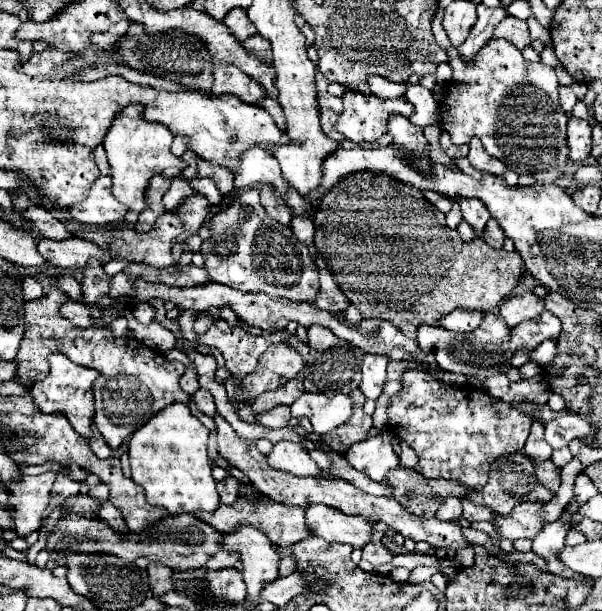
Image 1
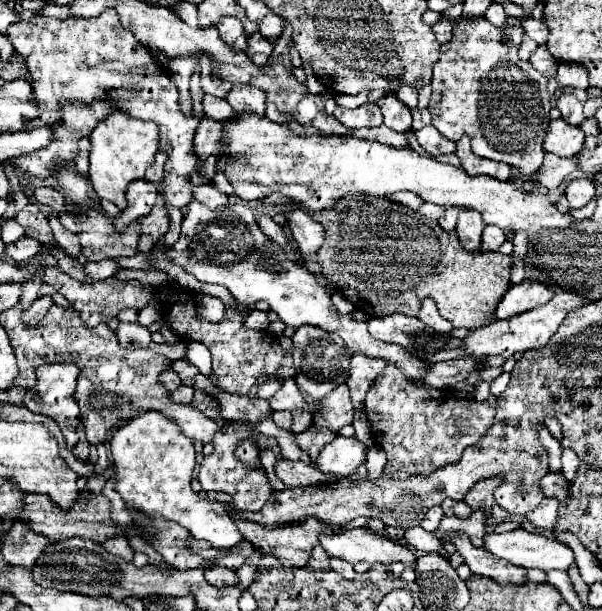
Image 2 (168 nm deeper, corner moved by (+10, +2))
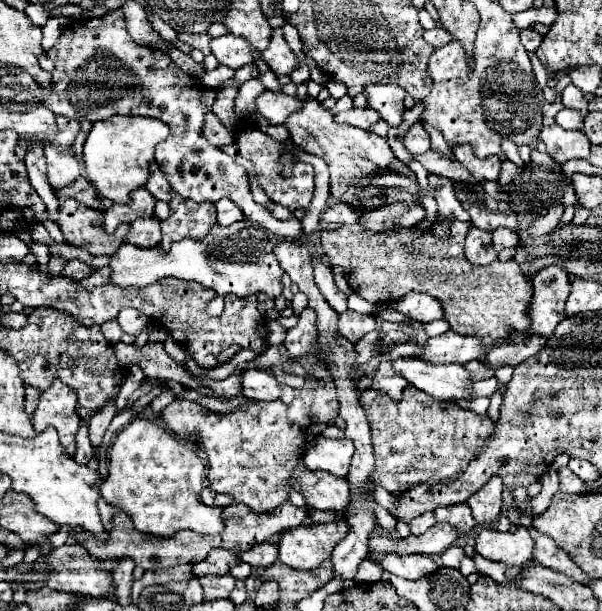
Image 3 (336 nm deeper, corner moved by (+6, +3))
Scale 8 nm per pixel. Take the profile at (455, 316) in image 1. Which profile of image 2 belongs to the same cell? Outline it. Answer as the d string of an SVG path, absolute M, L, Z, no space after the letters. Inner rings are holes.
M425 298L423 304L421 304L421 312L417 316L421 322L425 322L427 326L431 326L433 330L437 332L451 332L453 330L453 324L449 320L445 320L439 312L437 312L437 306L431 298Z

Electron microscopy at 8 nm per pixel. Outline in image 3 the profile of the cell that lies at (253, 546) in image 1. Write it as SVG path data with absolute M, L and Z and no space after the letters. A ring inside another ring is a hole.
M133 419L115 439L109 453L109 469L107 479L101 485L101 497L131 517L137 531L155 535L155 537L173 537L173 533L189 529L201 535L213 535L225 529L219 507L207 507L201 501L201 489L203 489L203 461L197 457L195 449L187 443L179 441L177 437L169 435L163 427L149 419Z

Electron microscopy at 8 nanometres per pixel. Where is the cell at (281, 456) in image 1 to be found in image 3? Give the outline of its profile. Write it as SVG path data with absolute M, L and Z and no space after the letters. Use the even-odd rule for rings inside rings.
M303 469L299 471L297 475L297 485L307 501L307 505L315 507L315 509L325 509L325 511L345 511L349 507L349 501L351 501L351 493L349 493L349 485L347 485L347 479L339 479L339 477L333 477L329 473L323 473L323 471L309 471L309 469Z

